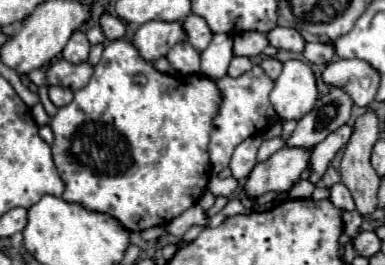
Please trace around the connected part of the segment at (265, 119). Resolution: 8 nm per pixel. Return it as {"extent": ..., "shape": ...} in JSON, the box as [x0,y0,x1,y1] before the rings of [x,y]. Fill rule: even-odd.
{"extent":[208,66,276,174],"shape":[[[254,66],[250,72],[242,74],[240,78],[222,76],[218,80],[214,80],[214,84],[218,86],[222,100],[220,100],[218,114],[212,122],[208,154],[210,154],[210,162],[212,162],[212,172],[218,174],[220,170],[224,170],[228,166],[230,156],[240,142],[244,142],[250,136],[262,134],[270,124],[276,122],[274,120],[276,110],[270,104],[270,92],[274,88],[274,82],[266,76],[266,72],[260,66]]]}

